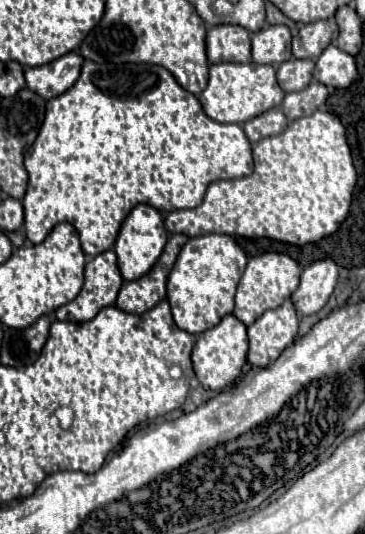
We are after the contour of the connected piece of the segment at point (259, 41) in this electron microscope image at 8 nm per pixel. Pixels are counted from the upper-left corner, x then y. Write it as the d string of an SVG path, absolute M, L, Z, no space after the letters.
M267 26L251 36L253 62L281 64L291 58L291 32L287 26Z

